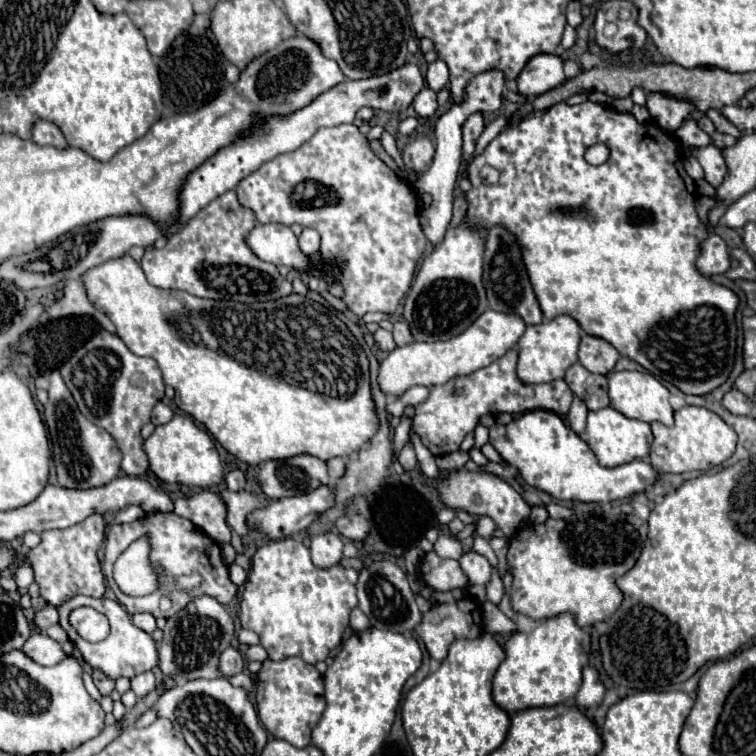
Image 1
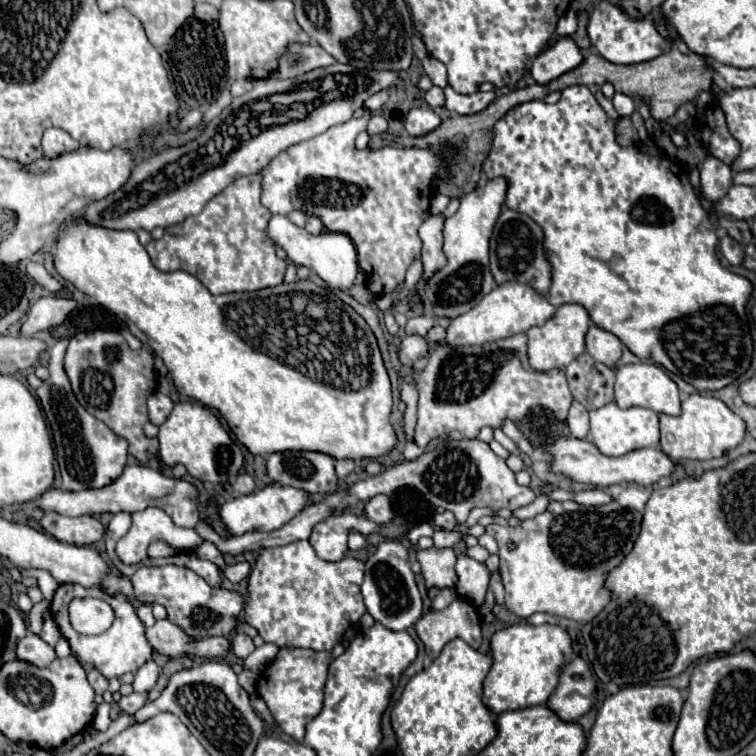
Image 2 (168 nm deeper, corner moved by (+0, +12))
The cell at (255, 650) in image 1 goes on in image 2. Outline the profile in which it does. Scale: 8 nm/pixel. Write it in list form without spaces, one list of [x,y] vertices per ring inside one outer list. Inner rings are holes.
[[[236,634],[230,646],[232,646],[234,656],[238,656],[238,658],[242,658],[242,660],[244,660],[248,654],[252,654],[254,648],[256,648],[256,646],[252,644],[252,638],[246,636],[246,634]]]

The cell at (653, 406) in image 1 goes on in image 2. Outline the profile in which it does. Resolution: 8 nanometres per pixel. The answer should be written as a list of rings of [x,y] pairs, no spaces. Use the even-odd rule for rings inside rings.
[[[628,364],[616,370],[616,404],[620,408],[632,408],[632,406],[642,406],[642,408],[650,408],[658,414],[670,414],[670,416],[678,416],[680,414],[680,390],[676,386],[674,380],[670,380],[666,376],[666,372],[656,366],[656,364]]]

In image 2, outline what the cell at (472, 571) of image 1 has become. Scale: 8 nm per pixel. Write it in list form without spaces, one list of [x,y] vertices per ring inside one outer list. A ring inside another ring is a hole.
[[[464,554],[456,562],[456,574],[458,574],[458,584],[456,584],[458,596],[474,604],[476,608],[482,606],[490,580],[490,572],[486,570],[486,566]]]

